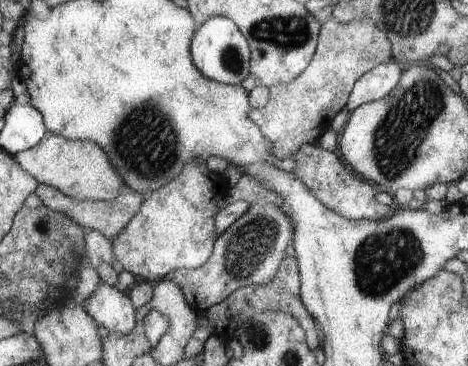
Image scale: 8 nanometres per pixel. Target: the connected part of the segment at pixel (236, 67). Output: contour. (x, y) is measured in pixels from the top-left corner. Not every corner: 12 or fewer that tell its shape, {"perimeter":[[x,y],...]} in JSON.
{"perimeter":[[226,17],[196,25],[192,63],[216,83],[250,75],[248,41]]}

